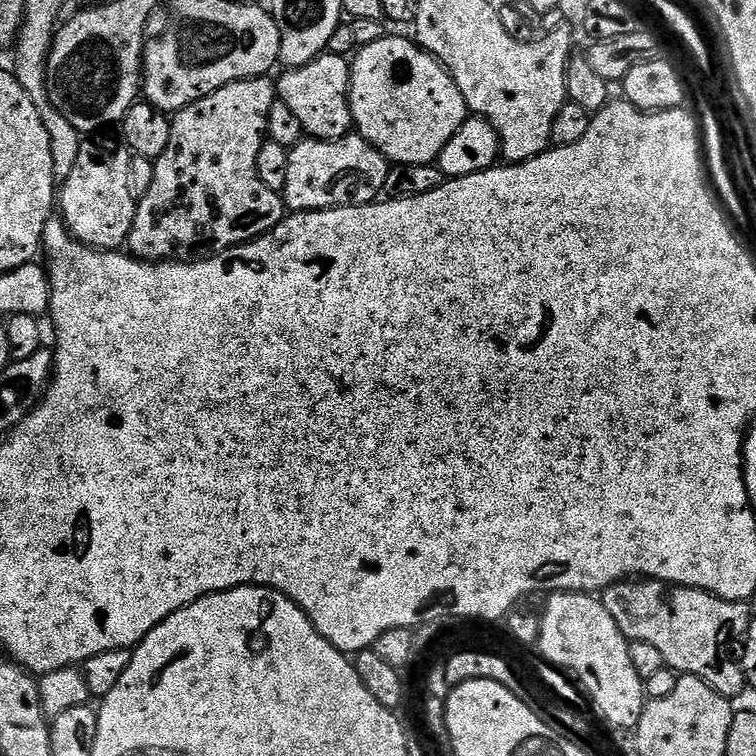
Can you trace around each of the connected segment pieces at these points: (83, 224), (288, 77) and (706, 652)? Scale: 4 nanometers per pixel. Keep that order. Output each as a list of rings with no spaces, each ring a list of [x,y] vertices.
[[[81,143],[74,170],[59,185],[58,212],[65,228],[97,250],[116,250],[127,241],[134,222],[137,197],[130,194],[127,151],[104,153],[96,144]]]
[[[325,54],[314,58],[314,62],[306,66],[290,68],[281,73],[280,80],[275,81],[279,103],[290,106],[290,111],[298,117],[298,122],[302,122],[304,131],[309,137],[318,140],[341,140],[343,136],[353,131],[352,111],[348,101],[348,83],[352,77],[352,69],[345,57]]]
[[[629,578],[619,584],[611,584],[604,589],[602,599],[610,618],[622,630],[630,642],[650,642],[662,654],[665,665],[673,668],[677,674],[697,676],[706,681],[718,694],[736,698],[740,691],[745,691],[744,670],[739,659],[732,660],[732,643],[739,641],[748,631],[748,624],[754,618],[754,612],[747,603],[738,600],[724,600],[713,592],[703,592],[697,588],[683,588],[677,584],[663,584],[661,580],[647,578]]]

